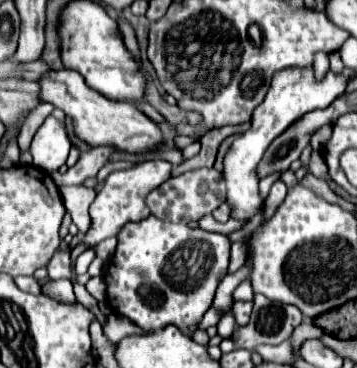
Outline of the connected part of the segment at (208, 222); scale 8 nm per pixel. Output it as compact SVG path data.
M205 216L203 220L199 220L199 226L205 228L205 230L213 230L213 232L223 232L223 234L229 234L233 230L233 226L223 226L219 222L215 222L213 216Z

